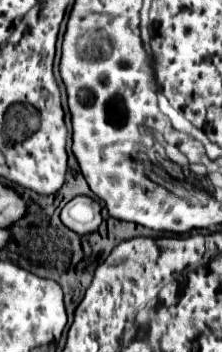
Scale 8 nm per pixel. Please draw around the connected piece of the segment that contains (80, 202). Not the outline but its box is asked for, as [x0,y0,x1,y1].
[60,197,102,235]

